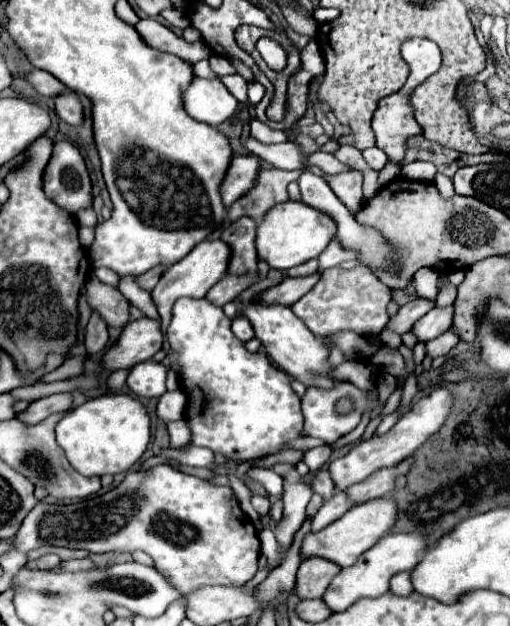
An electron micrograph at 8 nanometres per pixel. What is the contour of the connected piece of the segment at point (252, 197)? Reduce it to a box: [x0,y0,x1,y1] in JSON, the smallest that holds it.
[227,168,301,222]

